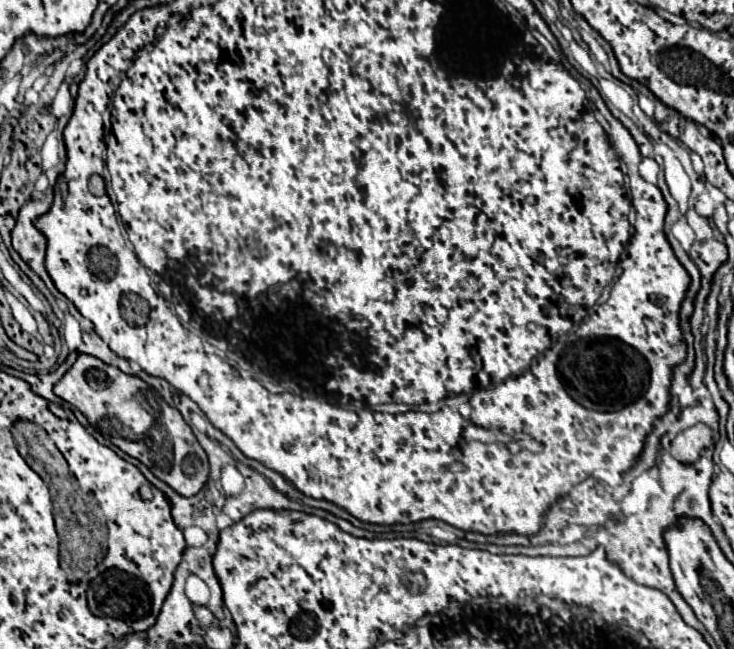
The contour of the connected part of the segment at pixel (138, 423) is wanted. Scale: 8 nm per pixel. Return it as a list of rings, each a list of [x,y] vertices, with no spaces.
[[[80,354],[64,378],[54,386],[54,394],[76,406],[90,426],[108,442],[138,458],[156,478],[166,482],[180,496],[190,498],[206,484],[208,458],[192,434],[192,428],[184,422],[182,414],[168,406],[144,380],[124,374],[90,354]]]

